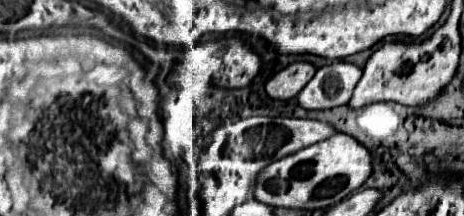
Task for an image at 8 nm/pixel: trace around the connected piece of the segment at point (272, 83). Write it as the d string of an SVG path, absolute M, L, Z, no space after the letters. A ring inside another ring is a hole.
M292 63L266 83L266 95L276 101L288 101L302 91L314 73L316 69L310 63Z

